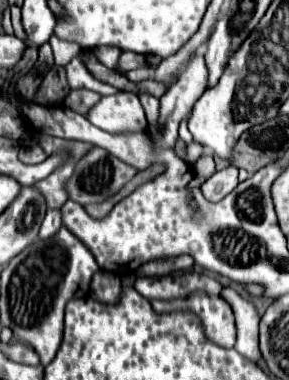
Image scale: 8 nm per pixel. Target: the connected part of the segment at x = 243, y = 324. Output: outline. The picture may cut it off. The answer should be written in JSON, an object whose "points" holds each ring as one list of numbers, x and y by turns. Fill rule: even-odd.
{"points":[[225,287,221,291,221,297,229,303,229,307,233,309,233,315,235,315,235,323,237,323,237,345,235,345,235,349,241,355,245,355,247,359,251,359,253,363,257,363,257,359,259,359,259,341,257,341,259,315,257,315,253,303,229,287]]}

